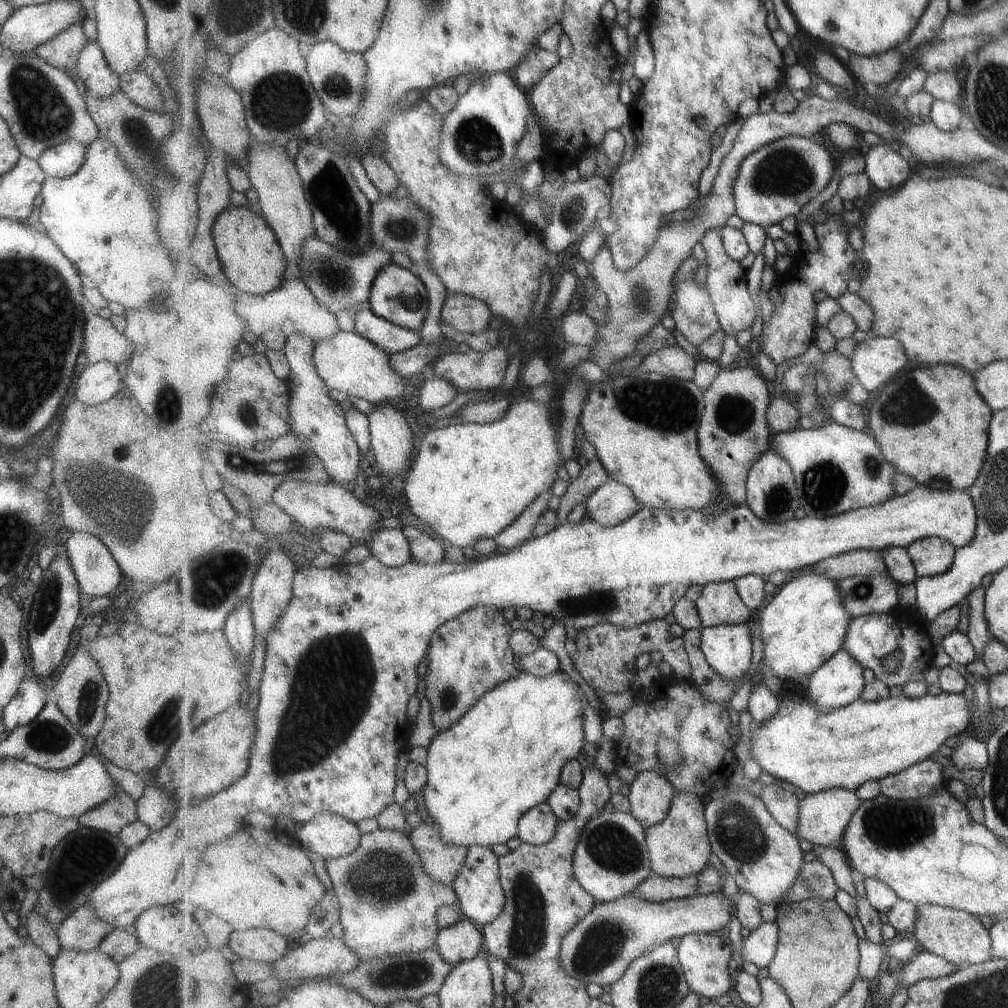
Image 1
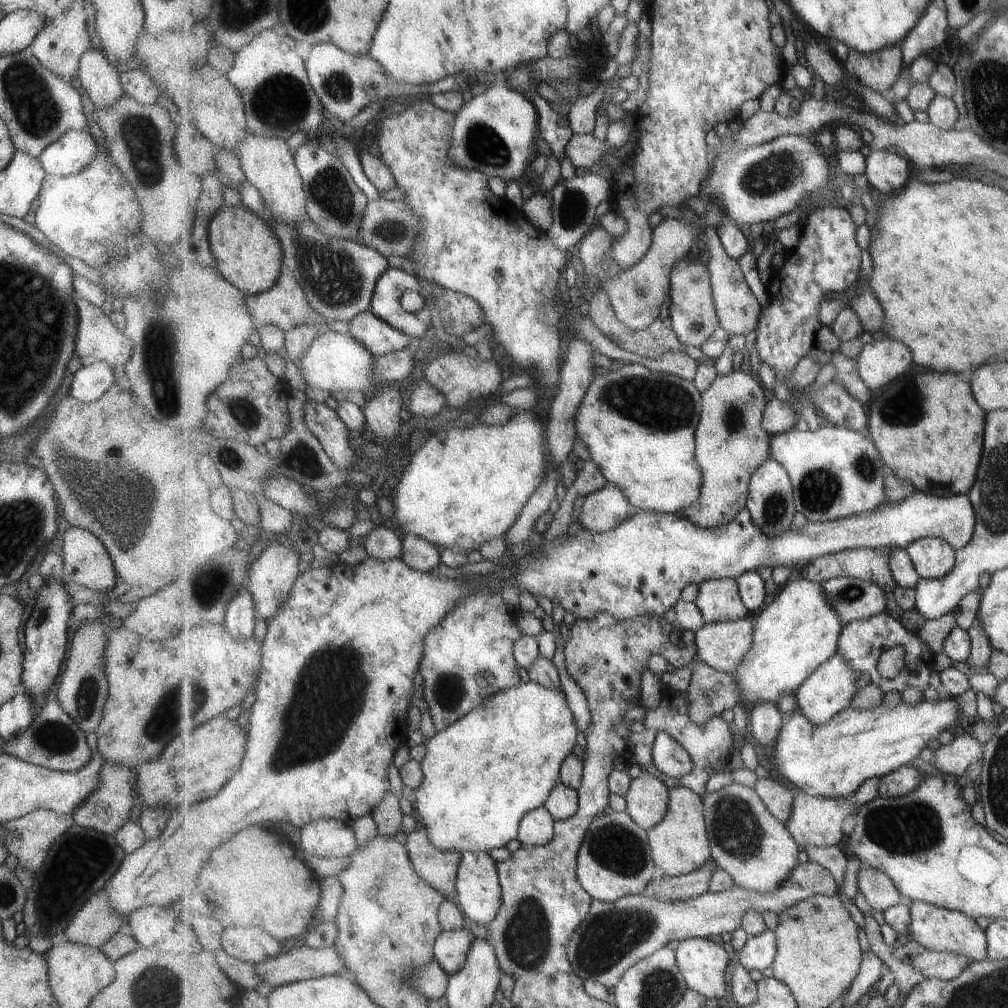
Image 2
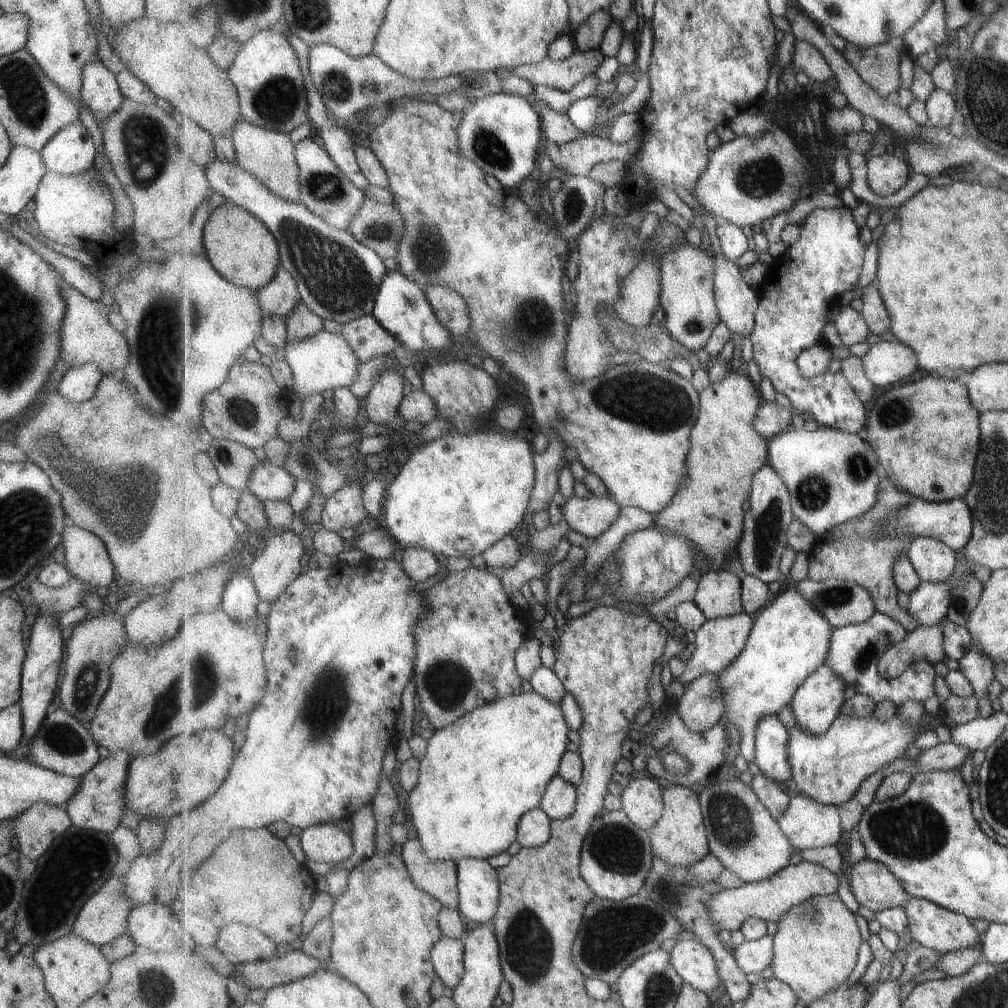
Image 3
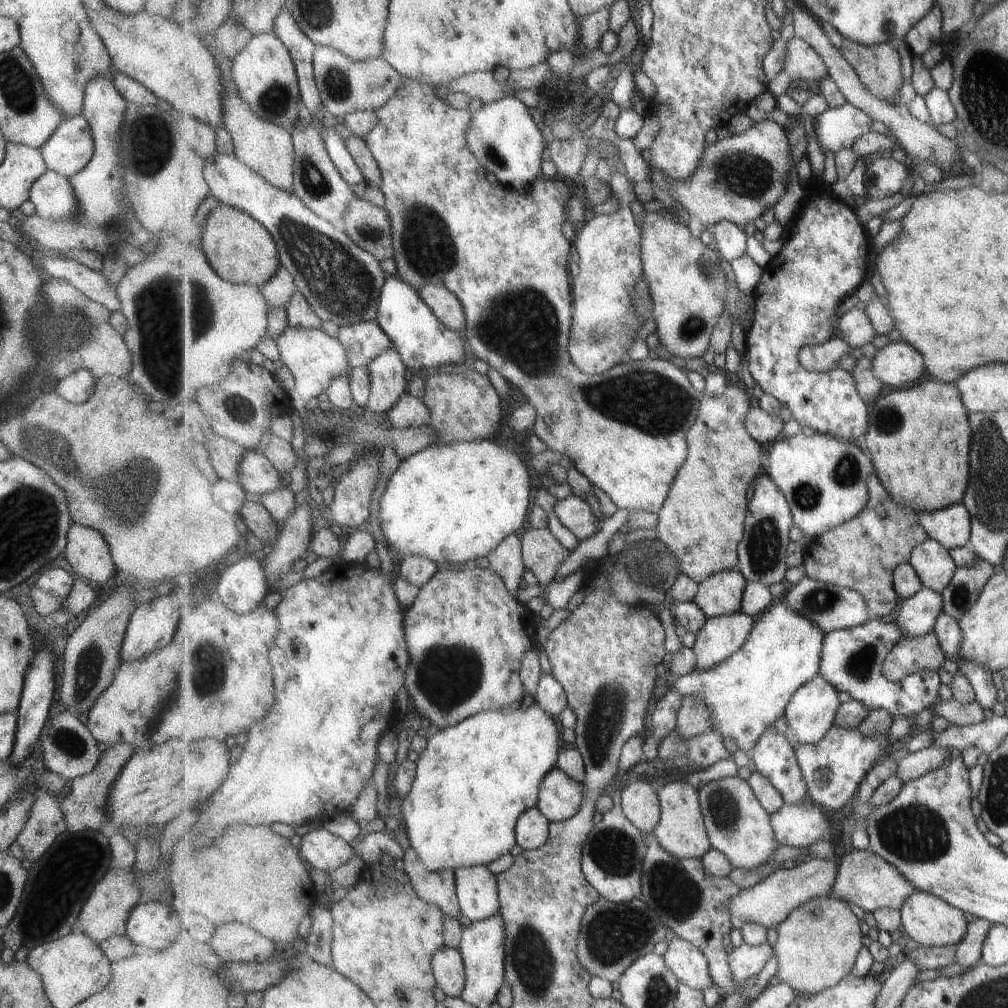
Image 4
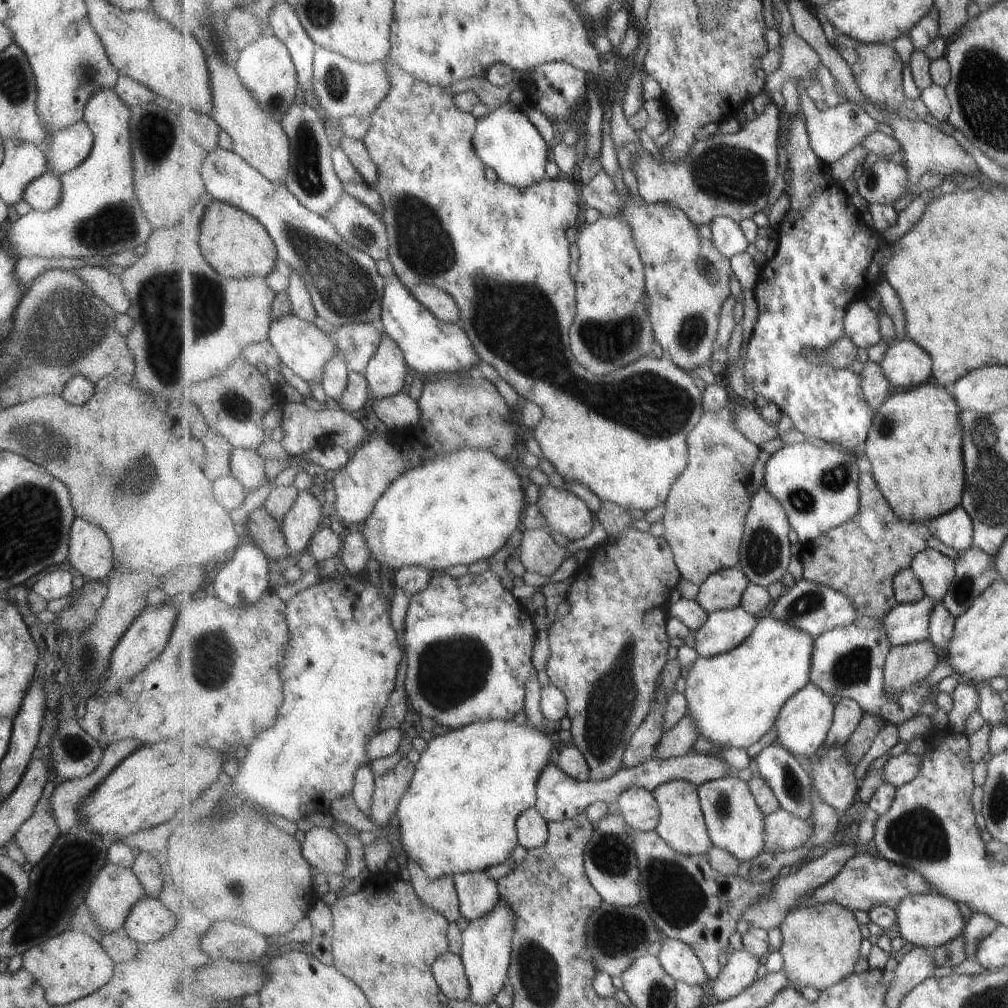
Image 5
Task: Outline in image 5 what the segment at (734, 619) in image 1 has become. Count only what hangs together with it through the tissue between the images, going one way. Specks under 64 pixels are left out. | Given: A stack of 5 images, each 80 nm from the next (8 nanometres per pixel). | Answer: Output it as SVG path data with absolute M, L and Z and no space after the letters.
M739 568L720 570L712 574L701 586L696 601L709 613L736 609L750 585L747 575Z

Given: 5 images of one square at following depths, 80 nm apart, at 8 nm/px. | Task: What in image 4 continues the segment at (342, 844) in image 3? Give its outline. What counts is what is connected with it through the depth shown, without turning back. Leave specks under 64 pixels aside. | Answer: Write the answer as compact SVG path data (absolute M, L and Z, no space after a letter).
M322 826L311 828L301 838L302 857L313 867L327 873L343 866L356 853L351 842L331 834Z

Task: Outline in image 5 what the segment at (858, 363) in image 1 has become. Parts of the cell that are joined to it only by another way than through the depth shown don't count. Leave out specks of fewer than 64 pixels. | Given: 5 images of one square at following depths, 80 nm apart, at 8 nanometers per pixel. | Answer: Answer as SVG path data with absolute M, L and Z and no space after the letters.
M911 338L889 345L880 365L897 390L933 381L934 360L931 354Z

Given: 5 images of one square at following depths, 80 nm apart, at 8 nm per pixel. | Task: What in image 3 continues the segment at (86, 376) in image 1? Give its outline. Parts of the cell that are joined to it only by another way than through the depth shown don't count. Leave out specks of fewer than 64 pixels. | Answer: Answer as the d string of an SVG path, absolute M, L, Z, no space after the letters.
M92 363L61 371L57 393L74 402L87 401L95 394L103 376L105 374L99 372L99 368Z

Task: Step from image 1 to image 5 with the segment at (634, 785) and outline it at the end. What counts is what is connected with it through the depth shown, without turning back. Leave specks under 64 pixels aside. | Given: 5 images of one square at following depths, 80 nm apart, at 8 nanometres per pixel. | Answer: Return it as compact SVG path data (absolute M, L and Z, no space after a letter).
M644 788L626 790L617 802L627 824L640 831L652 831L658 828L660 806L654 791Z

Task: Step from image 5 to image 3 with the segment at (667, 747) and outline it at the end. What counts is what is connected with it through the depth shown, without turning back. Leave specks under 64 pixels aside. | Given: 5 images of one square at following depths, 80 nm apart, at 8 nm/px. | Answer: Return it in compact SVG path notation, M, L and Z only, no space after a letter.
M703 674L688 684L687 692L680 700L679 714L694 732L713 728L727 712L723 692L719 688L719 675Z

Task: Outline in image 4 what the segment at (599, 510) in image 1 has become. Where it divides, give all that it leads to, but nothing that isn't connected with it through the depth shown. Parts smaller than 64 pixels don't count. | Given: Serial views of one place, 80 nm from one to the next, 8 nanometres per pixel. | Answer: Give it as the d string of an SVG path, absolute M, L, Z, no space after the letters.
M569 495L559 499L553 510L557 518L574 534L579 541L591 538L601 528L595 523L595 516L591 514L591 506L583 497Z

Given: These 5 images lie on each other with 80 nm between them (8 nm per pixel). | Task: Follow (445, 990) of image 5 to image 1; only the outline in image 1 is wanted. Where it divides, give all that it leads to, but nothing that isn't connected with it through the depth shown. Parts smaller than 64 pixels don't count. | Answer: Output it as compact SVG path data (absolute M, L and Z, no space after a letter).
M460 920L455 926L440 928L436 949L454 967L485 950L481 927L471 920Z

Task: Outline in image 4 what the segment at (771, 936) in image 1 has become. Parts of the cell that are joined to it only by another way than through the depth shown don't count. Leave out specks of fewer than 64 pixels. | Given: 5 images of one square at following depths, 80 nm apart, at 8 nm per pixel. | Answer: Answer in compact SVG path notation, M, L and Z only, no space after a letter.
M743 943L740 947L735 948L729 956L730 969L736 982L741 986L746 986L747 980L757 976L767 960L775 955L774 948L769 944L754 947Z

